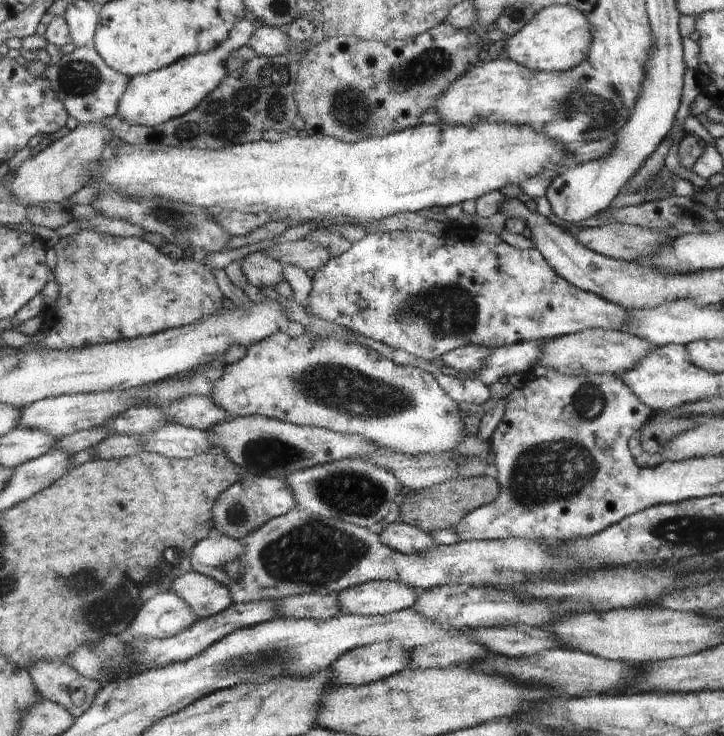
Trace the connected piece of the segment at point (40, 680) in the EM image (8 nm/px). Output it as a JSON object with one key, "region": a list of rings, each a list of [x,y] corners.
{"region":[[[41,660],[29,671],[42,698],[63,704],[76,718],[92,708],[104,685],[82,676],[64,660]]]}

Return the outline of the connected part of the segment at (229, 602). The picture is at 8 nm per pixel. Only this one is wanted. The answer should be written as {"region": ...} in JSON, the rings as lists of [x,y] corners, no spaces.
{"region":[[[192,571],[178,577],[172,592],[184,599],[197,614],[197,618],[207,619],[228,610],[234,603],[232,591],[214,577]]]}

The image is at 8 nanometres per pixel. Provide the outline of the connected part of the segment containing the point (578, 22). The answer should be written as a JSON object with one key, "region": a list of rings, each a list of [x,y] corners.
{"region":[[[552,5],[539,8],[535,17],[506,40],[508,59],[533,71],[560,72],[574,69],[589,56],[593,32],[586,14],[576,7]]]}

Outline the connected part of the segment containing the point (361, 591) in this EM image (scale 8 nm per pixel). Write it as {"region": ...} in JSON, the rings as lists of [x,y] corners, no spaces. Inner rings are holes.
{"region":[[[370,581],[338,593],[341,612],[344,615],[389,615],[402,609],[412,608],[419,596],[420,594],[416,594],[416,588],[398,581]]]}

